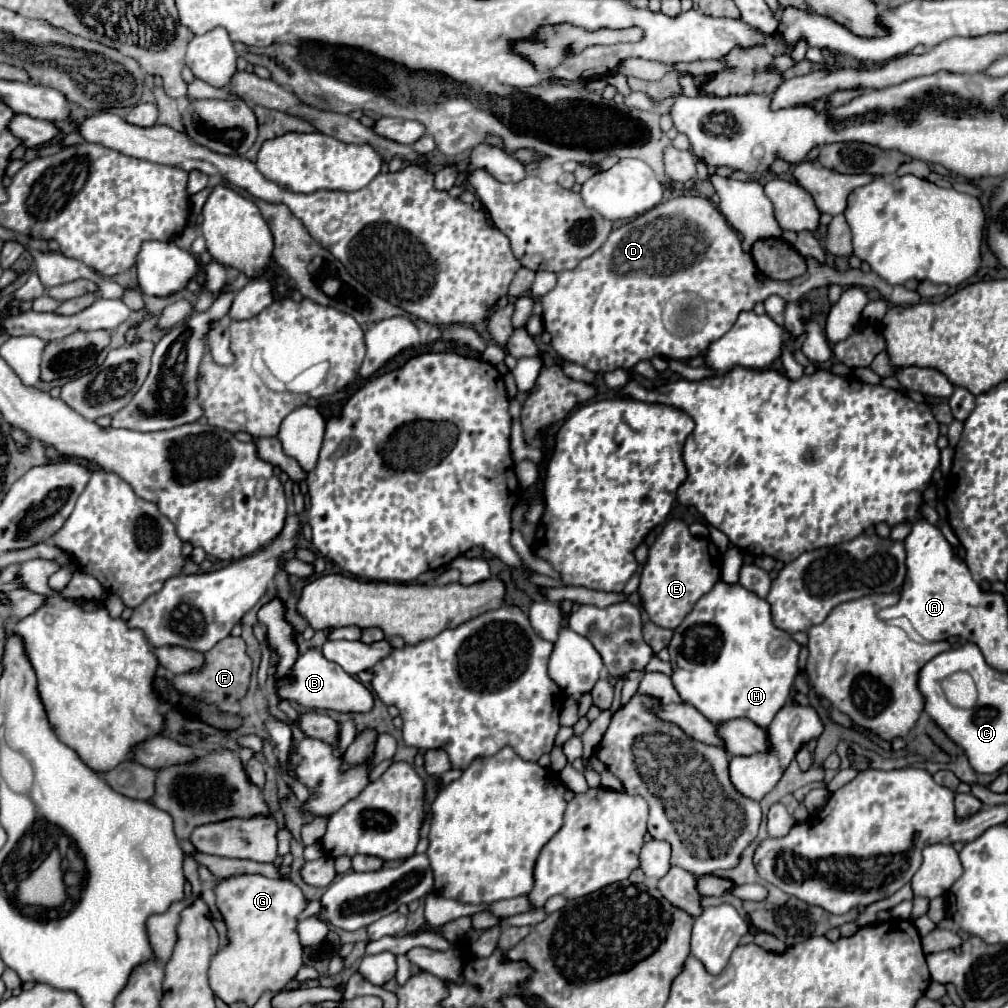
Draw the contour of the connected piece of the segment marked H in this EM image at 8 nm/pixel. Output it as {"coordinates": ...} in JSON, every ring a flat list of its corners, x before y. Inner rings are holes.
{"coordinates":[[718,581,712,591,694,605,682,625,674,629,668,649,674,667,672,683,676,691,686,703,694,705,712,723,728,723,732,719,744,717,766,729,776,713,788,703,794,677,798,675,800,645,786,631,774,627,768,601,746,591,738,583,726,585]]}

